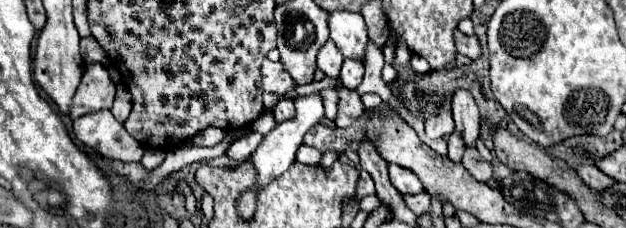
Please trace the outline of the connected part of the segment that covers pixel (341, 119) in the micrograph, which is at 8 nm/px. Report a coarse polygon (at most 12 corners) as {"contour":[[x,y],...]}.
{"contour":[[337,86],[337,116],[333,122],[347,128],[363,116],[357,92]]}

